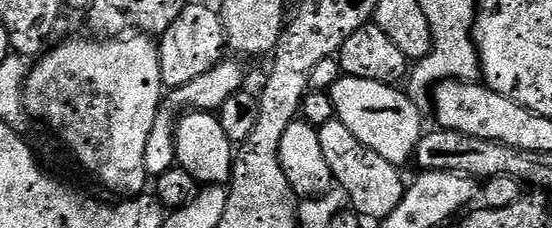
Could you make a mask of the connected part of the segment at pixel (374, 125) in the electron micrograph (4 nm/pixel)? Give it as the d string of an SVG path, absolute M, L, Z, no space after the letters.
M341 75L340 80L330 89L336 107L336 119L340 120L374 154L386 158L386 162L403 166L413 159L422 135L420 128L420 108L407 91L399 92L399 87L374 82L370 78L354 78Z

